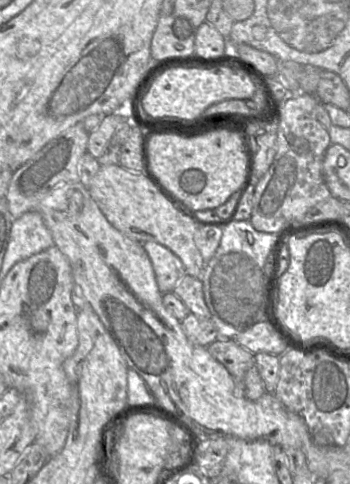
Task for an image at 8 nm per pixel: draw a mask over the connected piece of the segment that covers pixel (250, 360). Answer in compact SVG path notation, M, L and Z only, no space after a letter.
M217 339L207 349L234 379L235 396L245 397L244 376L248 369L255 366L254 354L241 347L234 339Z

